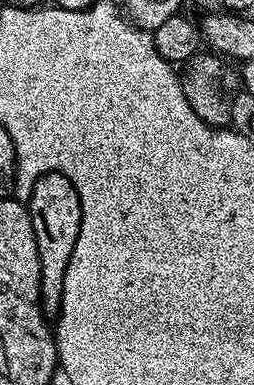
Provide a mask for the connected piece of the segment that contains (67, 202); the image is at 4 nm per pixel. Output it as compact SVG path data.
M53 171L47 175L39 175L33 180L34 196L28 199L30 218L34 221L36 245L42 260L40 261L40 277L42 287L58 287L58 292L64 293L64 273L68 273L68 261L72 261L72 249L76 249L76 237L80 237L82 210L80 197L68 181L60 173Z

